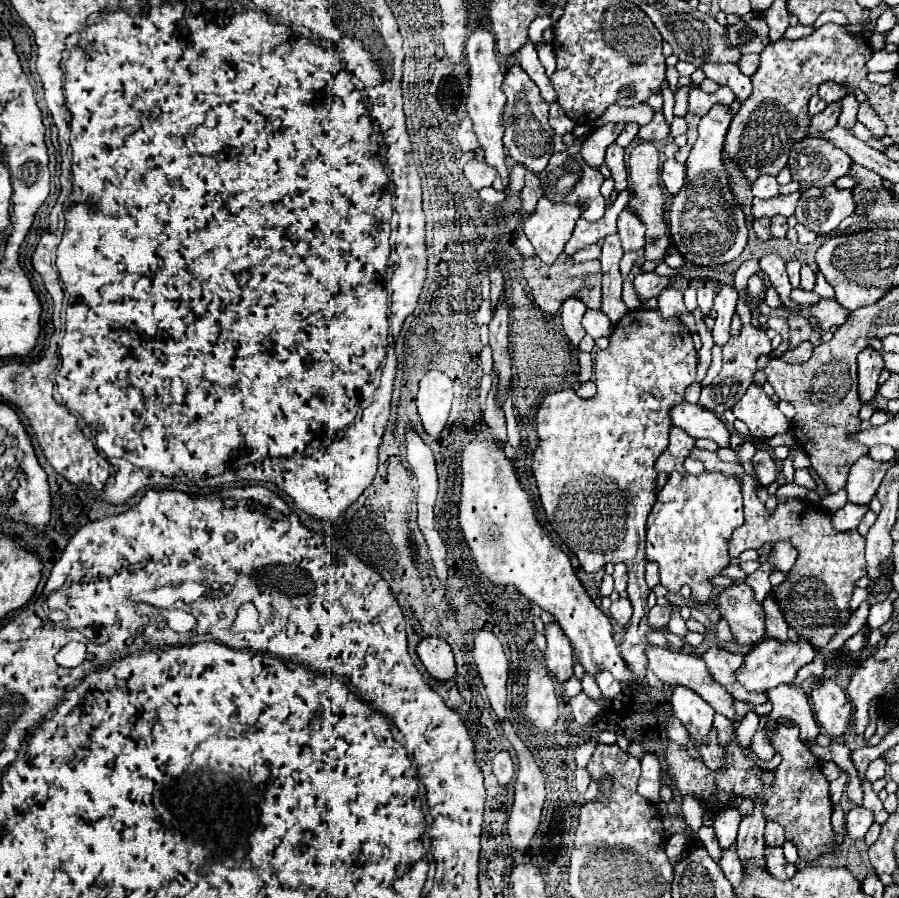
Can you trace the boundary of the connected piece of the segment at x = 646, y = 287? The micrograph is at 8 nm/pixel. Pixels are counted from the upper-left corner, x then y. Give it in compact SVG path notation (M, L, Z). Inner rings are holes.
M656 272L650 274L638 274L634 280L634 290L638 292L640 300L650 300L654 296L658 296L666 286L670 284L668 276L658 276Z

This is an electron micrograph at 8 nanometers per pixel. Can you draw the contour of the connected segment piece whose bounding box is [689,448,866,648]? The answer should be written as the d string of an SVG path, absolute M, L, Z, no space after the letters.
M694 448L689 457L702 460L706 470L720 470L726 476L736 476L742 480L744 488L744 514L746 520L740 528L734 530L729 542L729 555L738 558L750 548L760 548L768 542L776 544L780 540L788 540L798 550L798 560L790 570L788 580L782 586L772 588L776 594L776 602L784 610L788 626L792 626L798 636L810 640L816 648L828 644L838 628L848 622L848 602L854 592L854 582L866 574L864 560L864 536L858 530L836 532L830 522L830 514L820 506L806 506L806 500L788 500L786 504L778 504L774 514L768 514L764 502L758 500L754 490L754 480L744 472L740 464L728 464L716 458L714 452Z

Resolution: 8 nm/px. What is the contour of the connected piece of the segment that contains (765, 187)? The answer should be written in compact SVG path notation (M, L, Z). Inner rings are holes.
M768 174L760 176L760 178L752 184L752 194L754 194L756 198L764 198L764 200L778 196L778 182L776 182L776 178L774 178L774 176L768 176Z

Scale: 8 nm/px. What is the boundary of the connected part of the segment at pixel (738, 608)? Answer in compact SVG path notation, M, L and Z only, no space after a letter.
M732 584L718 596L716 608L722 612L722 618L728 620L732 634L740 644L756 646L764 640L764 610L762 604L754 600L750 586Z

